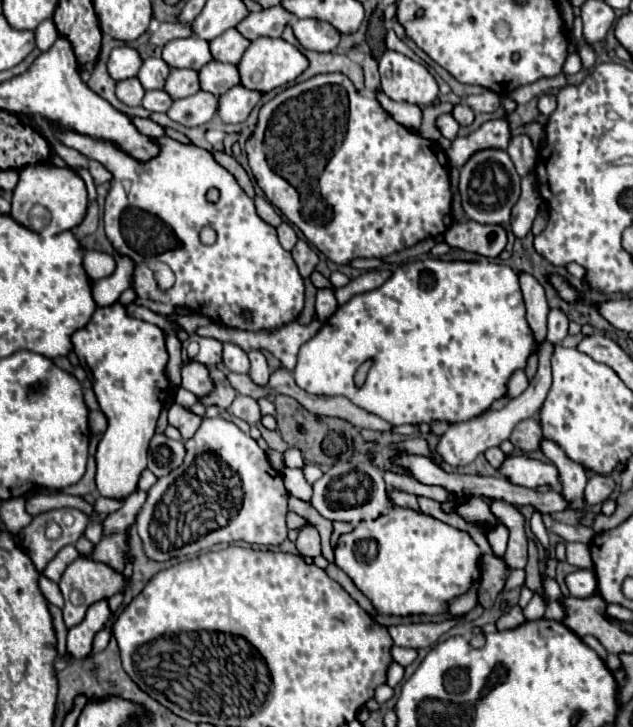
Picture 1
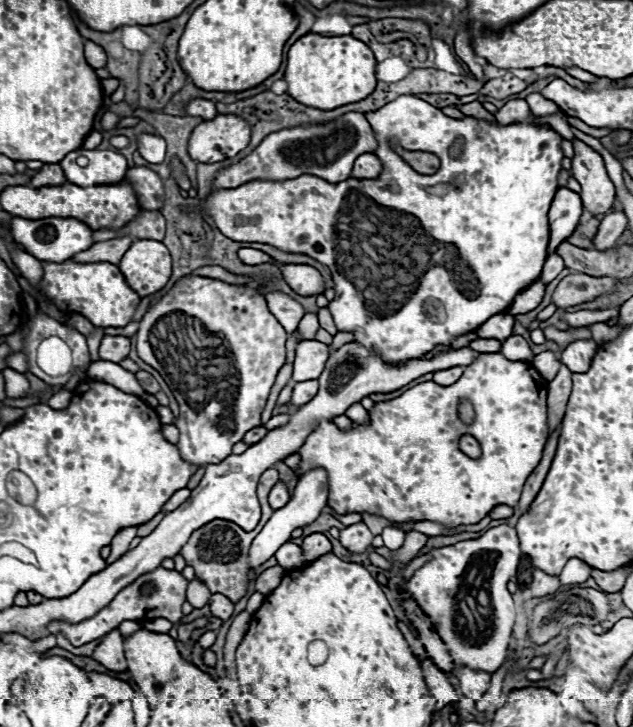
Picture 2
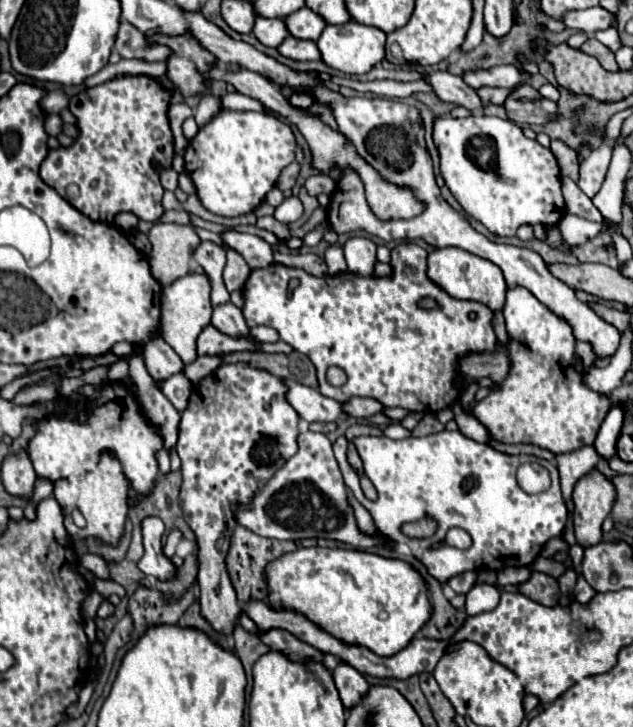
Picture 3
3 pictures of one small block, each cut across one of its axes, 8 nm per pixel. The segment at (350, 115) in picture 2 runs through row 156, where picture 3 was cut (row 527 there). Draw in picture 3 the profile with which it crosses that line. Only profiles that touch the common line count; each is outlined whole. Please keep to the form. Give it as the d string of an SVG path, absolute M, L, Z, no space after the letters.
M318 432L298 436L298 452L286 460L282 470L266 482L252 498L250 506L234 504L234 518L240 526L264 538L300 540L300 538L332 538L358 548L378 546L382 538L366 536L358 530L354 512L348 504L348 490L332 454L332 442Z

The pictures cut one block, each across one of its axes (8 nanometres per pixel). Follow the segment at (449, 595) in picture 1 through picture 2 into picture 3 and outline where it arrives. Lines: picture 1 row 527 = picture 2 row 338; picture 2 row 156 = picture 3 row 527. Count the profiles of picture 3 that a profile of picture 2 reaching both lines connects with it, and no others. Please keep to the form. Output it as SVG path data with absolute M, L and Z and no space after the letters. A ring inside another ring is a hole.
M460 430L456 432L438 432L438 434L430 434L430 436L424 436L424 438L404 438L404 440L390 440L386 436L358 436L352 440L362 462L364 462L364 472L366 476L372 480L374 488L378 490L378 498L372 502L364 496L362 488L360 488L360 480L356 476L356 472L352 470L352 466L348 464L346 460L346 436L340 436L336 442L334 442L334 456L338 460L338 466L340 466L340 472L344 476L344 482L346 486L352 490L352 494L356 496L358 502L362 502L366 506L366 510L372 514L374 522L376 522L376 528L380 532L384 532L386 536L390 536L392 540L396 542L402 542L402 544L408 544L414 558L418 558L430 576L434 576L442 586L454 578L454 576L460 576L464 572L474 572L474 570L482 570L482 568L488 568L488 570L494 570L494 572L500 572L508 566L530 566L542 546L550 540L550 538L556 538L560 536L564 524L566 524L566 518L568 518L568 510L566 510L566 504L564 504L564 498L562 498L562 492L560 492L560 478L558 478L558 468L554 464L550 464L548 460L540 460L536 456L510 456L510 454L504 454L504 452L498 452L494 450L492 446L488 444L480 444L480 442L474 442L472 438L464 436ZM524 462L538 462L542 464L548 472L550 472L550 478L552 478L552 484L546 492L542 494L526 494L518 482L516 482L516 468ZM430 516L438 522L438 530L432 538L408 538L402 534L402 524L406 522L416 522L420 518ZM456 526L456 528L462 528L466 530L470 536L472 536L472 546L468 550L458 550L458 548L452 548L444 542L446 538L446 532Z

